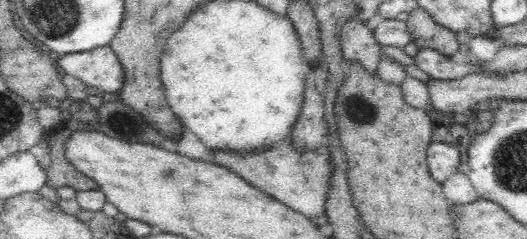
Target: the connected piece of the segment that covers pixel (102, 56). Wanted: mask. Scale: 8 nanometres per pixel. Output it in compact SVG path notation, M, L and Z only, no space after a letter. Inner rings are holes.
M109 44L91 51L58 55L55 59L64 74L105 93L119 93L125 81L121 60Z

